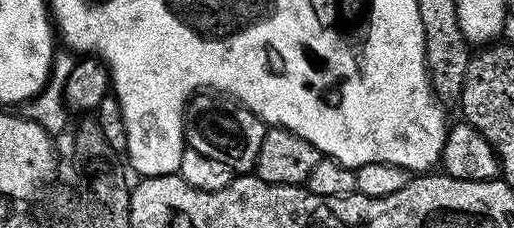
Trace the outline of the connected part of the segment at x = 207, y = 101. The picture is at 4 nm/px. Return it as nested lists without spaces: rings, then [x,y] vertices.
[[[219,93],[196,94],[188,102],[183,113],[183,138],[186,146],[192,151],[202,153],[204,157],[213,157],[216,161],[229,165],[229,169],[233,173],[254,172],[257,153],[261,153],[261,141],[267,130],[269,130],[268,124],[258,119],[248,107]]]

